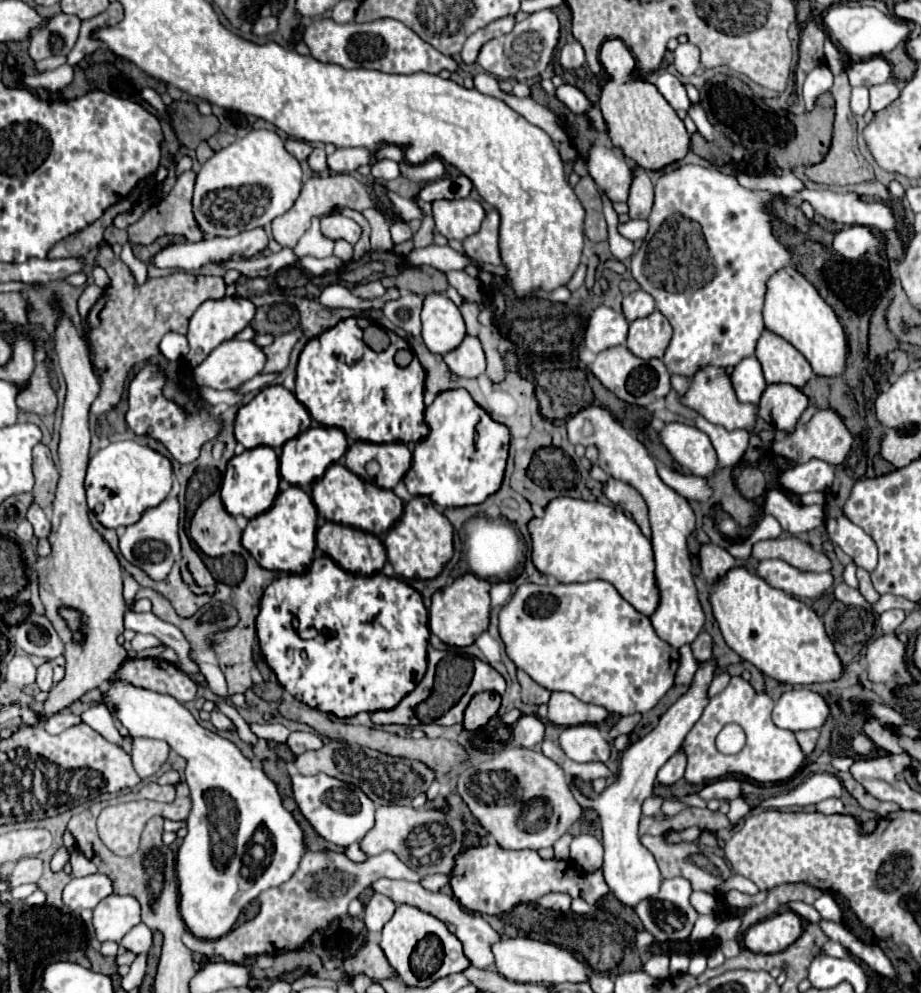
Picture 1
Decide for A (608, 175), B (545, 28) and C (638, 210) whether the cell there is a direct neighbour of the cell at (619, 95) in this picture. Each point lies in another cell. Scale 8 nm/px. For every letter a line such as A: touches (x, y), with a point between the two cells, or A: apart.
A: touches (624, 155)
B: apart
C: touches (641, 167)

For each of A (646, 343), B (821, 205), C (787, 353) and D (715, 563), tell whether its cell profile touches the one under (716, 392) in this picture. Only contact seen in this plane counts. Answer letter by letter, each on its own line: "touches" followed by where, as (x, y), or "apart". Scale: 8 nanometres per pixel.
A: apart
B: touches (708, 365)
C: apart
D: apart

